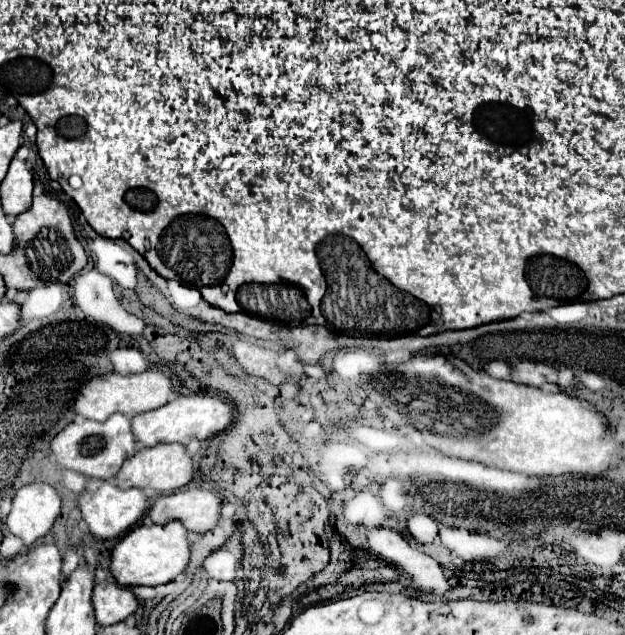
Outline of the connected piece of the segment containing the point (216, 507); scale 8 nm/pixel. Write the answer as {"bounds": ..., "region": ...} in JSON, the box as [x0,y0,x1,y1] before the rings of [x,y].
{"bounds":[149,489,223,533],"region":[[[181,489],[159,497],[151,507],[149,517],[157,525],[181,521],[189,531],[205,533],[217,525],[217,519],[221,517],[221,505],[223,501],[211,491]]]}

